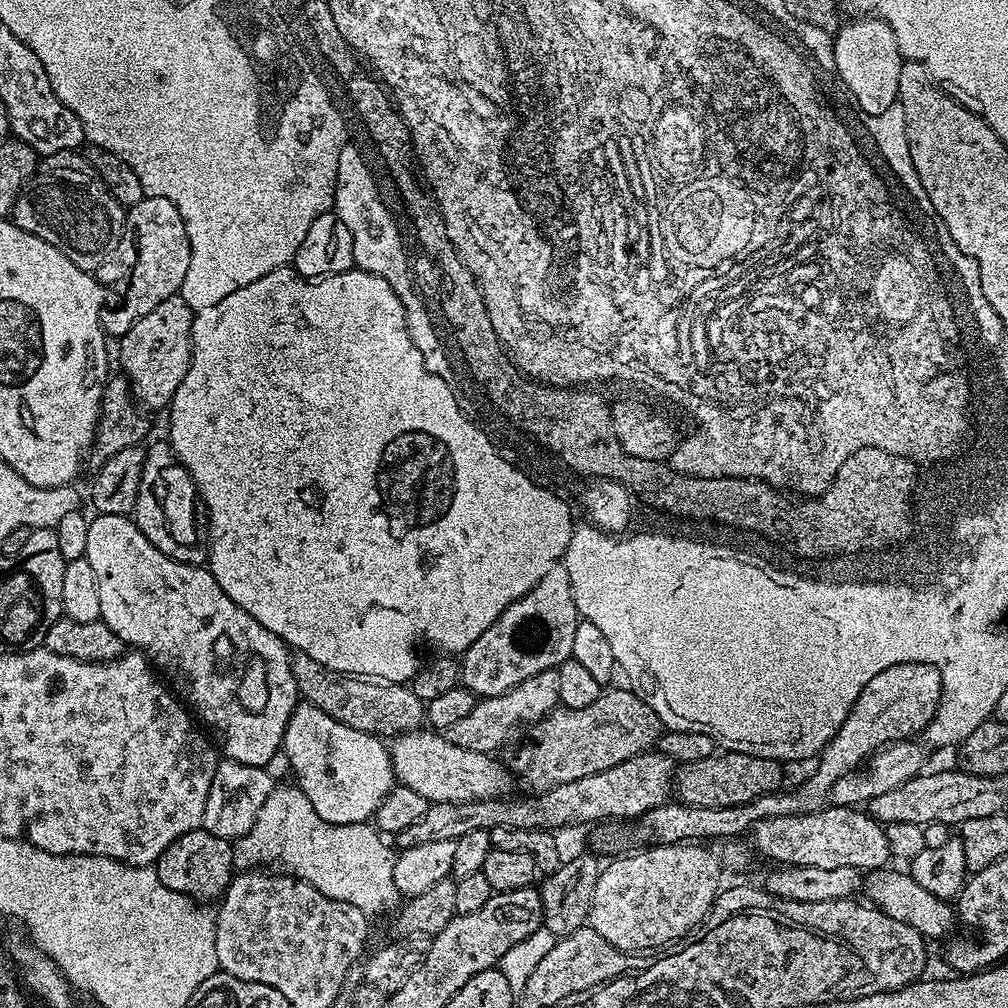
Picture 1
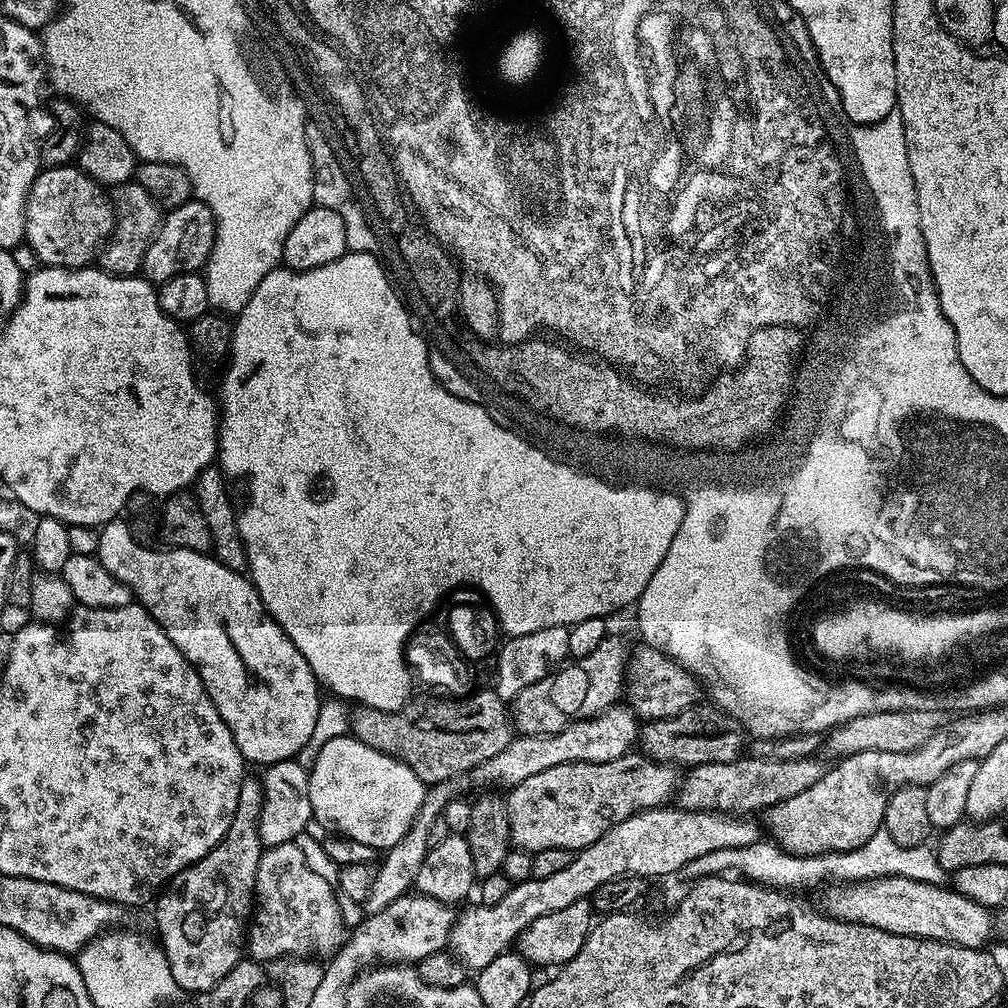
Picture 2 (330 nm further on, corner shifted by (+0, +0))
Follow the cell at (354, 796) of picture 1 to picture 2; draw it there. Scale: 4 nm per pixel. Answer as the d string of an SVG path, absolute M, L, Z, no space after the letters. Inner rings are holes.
M350 734L326 742L309 771L308 785L312 818L317 825L320 823L322 827L329 828L326 829L329 833L365 843L377 850L393 848L404 837L406 830L410 830L426 791L425 784L418 778L418 774L414 774L414 770L410 770L410 766L395 760L393 756L370 750L370 746L358 742Z

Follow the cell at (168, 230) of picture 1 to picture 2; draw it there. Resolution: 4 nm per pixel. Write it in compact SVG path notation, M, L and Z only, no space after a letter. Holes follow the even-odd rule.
M195 198L186 201L182 206L171 209L161 219L156 237L150 242L144 255L143 279L159 286L178 274L200 272L208 262L208 255L212 252L215 241L216 219L210 206Z

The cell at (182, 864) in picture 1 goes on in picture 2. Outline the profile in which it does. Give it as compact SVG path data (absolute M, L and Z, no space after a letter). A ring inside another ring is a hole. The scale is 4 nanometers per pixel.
M246 778L238 794L238 810L234 810L234 822L230 822L230 830L226 830L223 838L206 855L198 858L198 862L186 866L177 876L173 876L155 901L156 928L160 931L158 943L164 949L170 974L174 974L174 982L180 987L181 993L211 992L245 955L246 929L249 927L250 913L254 908L256 875L262 851L258 822L263 801L264 789L261 781Z

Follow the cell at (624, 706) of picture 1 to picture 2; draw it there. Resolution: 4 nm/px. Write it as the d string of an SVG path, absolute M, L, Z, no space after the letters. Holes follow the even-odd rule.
M712 706L700 707L687 708L670 718L647 721L638 732L638 744L644 747L641 748L643 755L684 770L741 759L746 748L746 733L736 717L727 716Z

